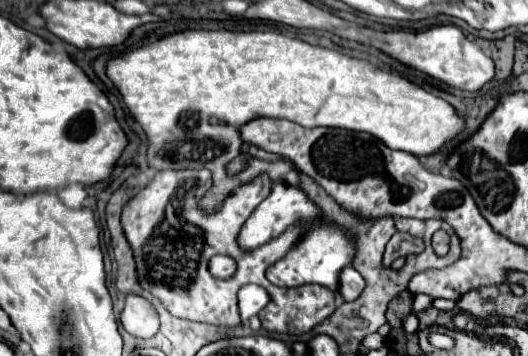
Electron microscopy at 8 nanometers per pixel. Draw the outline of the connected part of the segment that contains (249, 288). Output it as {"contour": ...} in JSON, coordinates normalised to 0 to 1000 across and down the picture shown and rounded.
{"contour":[[[468,798],[451,820],[451,862],[456,907],[470,904],[473,890],[487,885],[509,848],[504,815],[483,798]]]}

